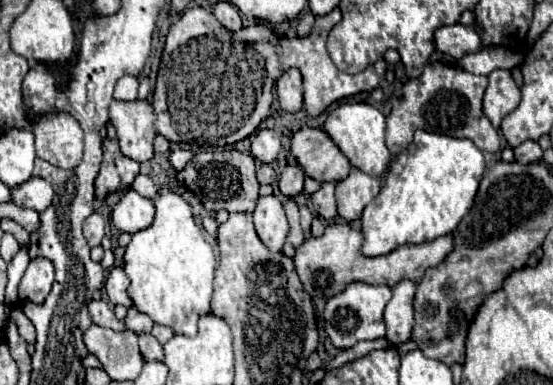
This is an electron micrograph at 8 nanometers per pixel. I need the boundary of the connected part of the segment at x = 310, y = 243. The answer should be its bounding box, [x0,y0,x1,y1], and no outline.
[295,224,453,298]

